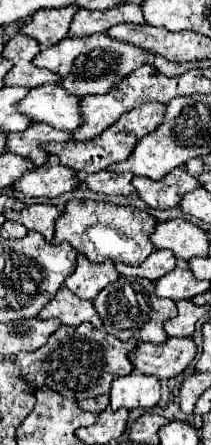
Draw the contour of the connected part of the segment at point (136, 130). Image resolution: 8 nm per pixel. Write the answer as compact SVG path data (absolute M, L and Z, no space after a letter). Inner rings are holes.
M146 102L144 106L138 106L136 110L130 110L126 114L122 114L110 128L106 128L98 138L86 140L86 142L76 142L76 140L68 140L64 144L56 144L56 156L60 158L60 162L76 172L100 172L104 168L108 168L114 162L124 162L128 158L128 154L134 150L136 142L140 138L144 138L146 134L154 132L162 122L164 122L164 114L166 114L166 104L162 102Z

